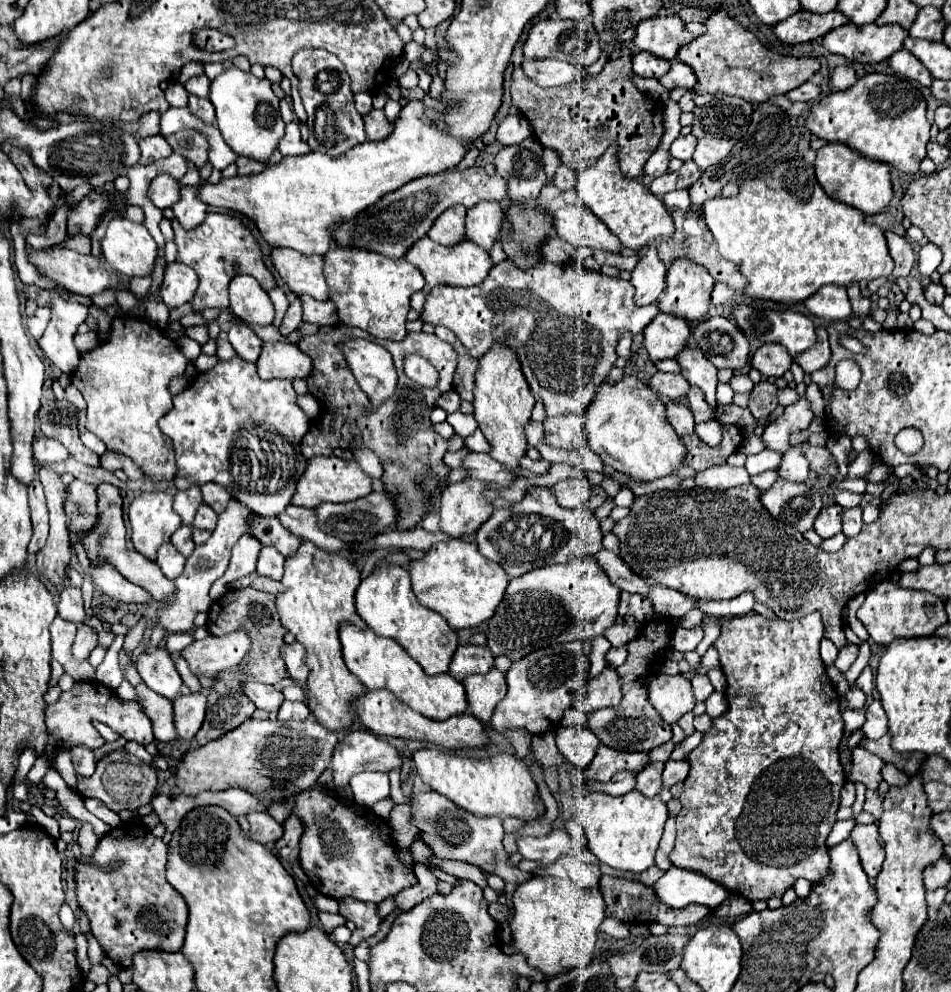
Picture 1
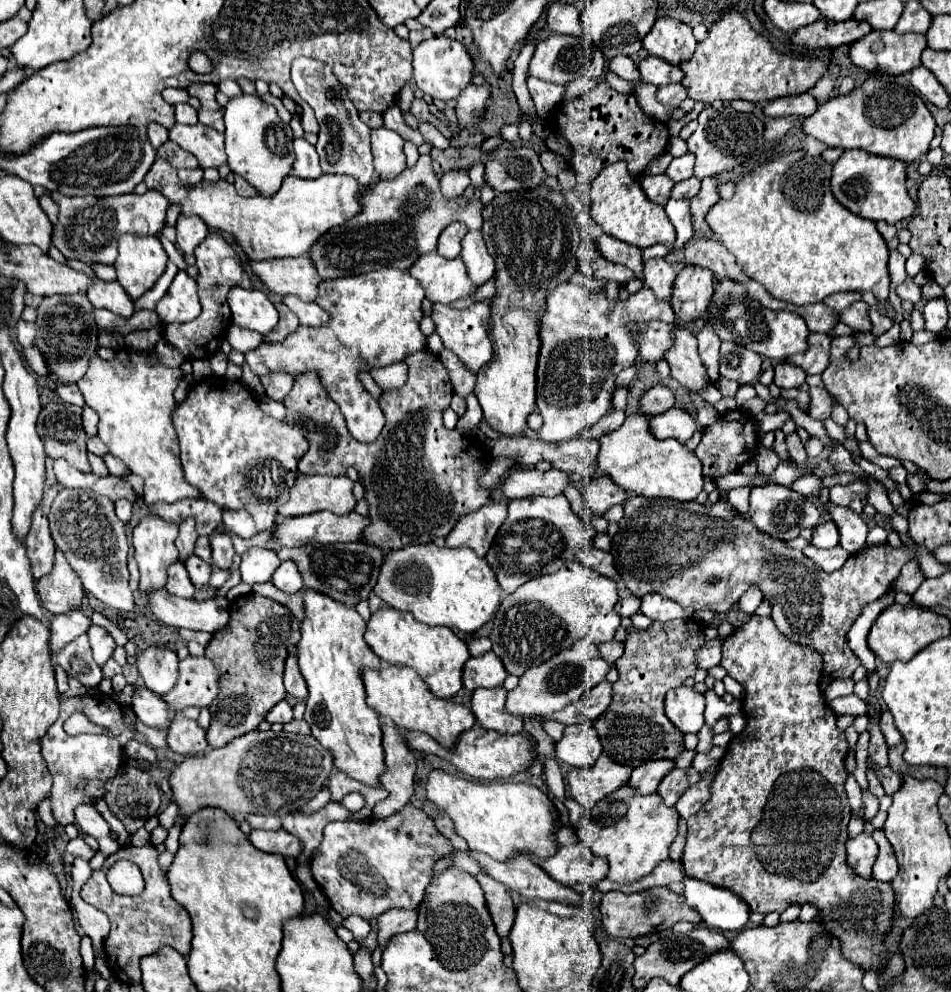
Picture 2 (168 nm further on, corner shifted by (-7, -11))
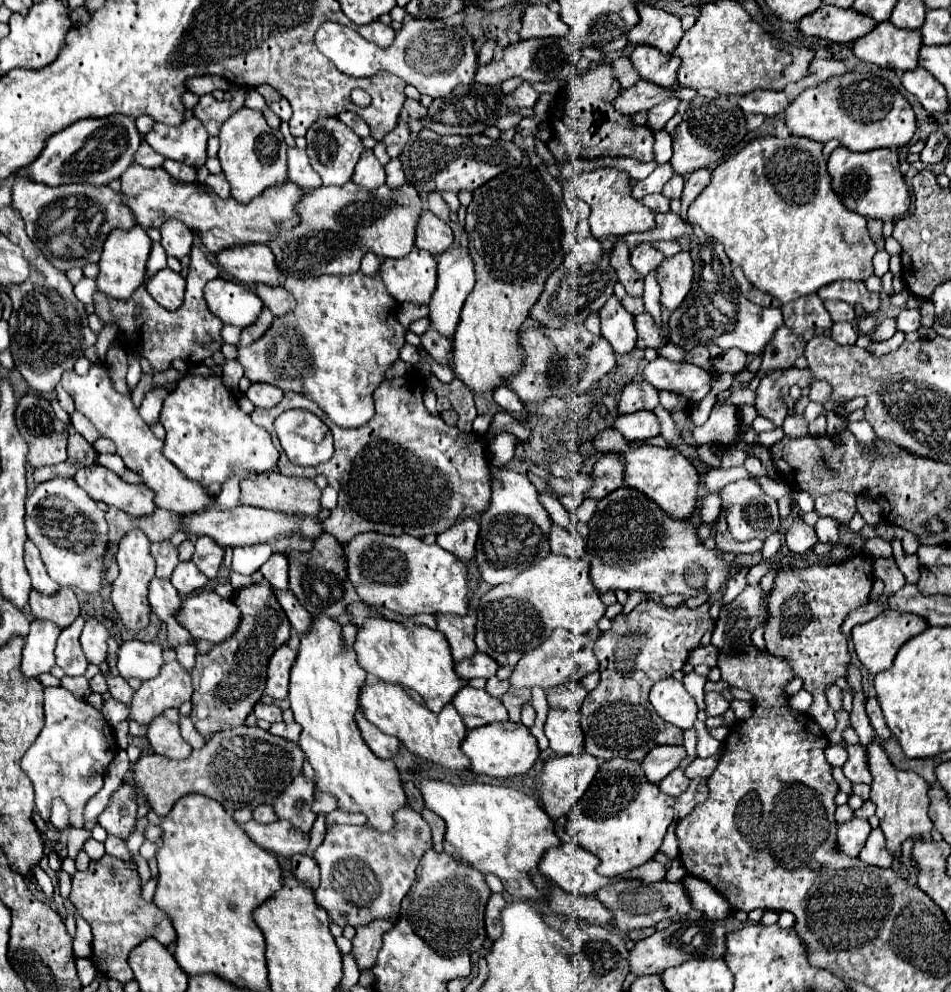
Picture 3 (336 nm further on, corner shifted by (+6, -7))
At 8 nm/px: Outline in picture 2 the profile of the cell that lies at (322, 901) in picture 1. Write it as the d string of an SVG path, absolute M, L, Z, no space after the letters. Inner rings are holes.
M348 917L348 919L344 919L344 927L348 931L352 931L352 935L356 937L358 943L362 943L366 939L366 935L370 933L370 923L360 919L360 917Z

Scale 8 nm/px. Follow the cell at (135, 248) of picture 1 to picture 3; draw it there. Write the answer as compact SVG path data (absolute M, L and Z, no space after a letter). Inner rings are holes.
M133 225L129 231L123 231L123 229L111 231L99 261L99 275L97 275L99 291L107 293L113 299L129 299L133 291L145 281L145 271L147 271L145 265L147 265L149 253L151 253L151 239L143 227Z

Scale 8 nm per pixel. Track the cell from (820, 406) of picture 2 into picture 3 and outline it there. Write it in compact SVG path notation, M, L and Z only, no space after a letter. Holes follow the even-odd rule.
M813 381L809 399L817 403L827 403L831 399L831 385L827 381Z

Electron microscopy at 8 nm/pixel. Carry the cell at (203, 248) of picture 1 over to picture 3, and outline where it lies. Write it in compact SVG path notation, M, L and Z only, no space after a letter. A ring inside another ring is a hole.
M193 247L185 299L177 311L167 311L145 291L145 287L139 287L127 301L111 299L103 291L95 291L93 295L95 315L101 319L103 325L107 323L117 325L119 337L123 341L121 345L133 355L137 355L139 359L141 357L149 359L155 371L167 371L173 359L183 359L187 363L201 363L203 359L211 357L215 351L221 351L223 345L223 337L221 337L223 321L209 311L203 299L205 283L215 277L219 277L217 267L209 263L209 259L203 255L201 249Z

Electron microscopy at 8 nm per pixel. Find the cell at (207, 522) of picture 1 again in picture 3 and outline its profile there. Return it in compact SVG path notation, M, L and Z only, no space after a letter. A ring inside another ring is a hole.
M199 537L195 541L195 553L193 553L193 563L205 577L217 577L219 567L223 563L223 553L225 549L219 547L213 539L209 537Z

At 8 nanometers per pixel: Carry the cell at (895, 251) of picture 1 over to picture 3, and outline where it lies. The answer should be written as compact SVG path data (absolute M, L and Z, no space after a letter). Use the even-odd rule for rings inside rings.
M879 251L873 259L873 267L875 267L875 275L883 277L889 271L889 253L887 251Z

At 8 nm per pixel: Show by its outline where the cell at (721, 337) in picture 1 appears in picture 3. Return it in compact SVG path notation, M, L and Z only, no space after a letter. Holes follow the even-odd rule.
M709 347L711 351L711 363L717 373L739 373L741 369L747 367L747 355L743 351L735 349L719 349L719 347Z

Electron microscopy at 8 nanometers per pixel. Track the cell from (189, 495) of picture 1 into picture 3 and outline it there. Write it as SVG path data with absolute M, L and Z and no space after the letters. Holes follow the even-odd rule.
M161 541L161 543L153 543L151 545L151 555L157 563L155 569L155 577L159 579L169 579L175 565L179 563L177 559L177 547L173 547L169 541Z

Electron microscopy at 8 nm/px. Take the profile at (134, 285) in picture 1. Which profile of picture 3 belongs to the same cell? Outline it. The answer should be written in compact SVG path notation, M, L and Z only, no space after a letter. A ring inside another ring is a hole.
M83 277L83 279L75 285L75 297L77 297L81 303L89 305L89 303L93 303L93 291L95 291L95 289L97 289L95 279Z

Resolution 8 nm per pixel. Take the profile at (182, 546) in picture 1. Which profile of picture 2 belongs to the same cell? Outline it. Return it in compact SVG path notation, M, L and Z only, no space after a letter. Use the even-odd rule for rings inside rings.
M190 555L184 561L184 565L186 565L186 571L188 571L188 575L190 575L190 579L192 579L196 589L200 589L200 587L204 587L204 583L208 583L208 575L210 575L210 569L212 569L210 563L202 561L196 555Z

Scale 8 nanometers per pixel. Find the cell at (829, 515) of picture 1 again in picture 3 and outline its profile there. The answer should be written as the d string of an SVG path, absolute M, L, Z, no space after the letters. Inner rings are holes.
M793 521L793 525L785 533L785 545L793 555L809 553L815 543L815 529L803 521Z

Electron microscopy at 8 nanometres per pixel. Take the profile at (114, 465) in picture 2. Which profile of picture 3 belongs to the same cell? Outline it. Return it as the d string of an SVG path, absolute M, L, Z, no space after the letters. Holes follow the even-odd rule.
M101 455L99 463L103 467L107 467L109 471L113 471L115 475L121 475L125 471L125 463L123 463L123 459L119 455Z

